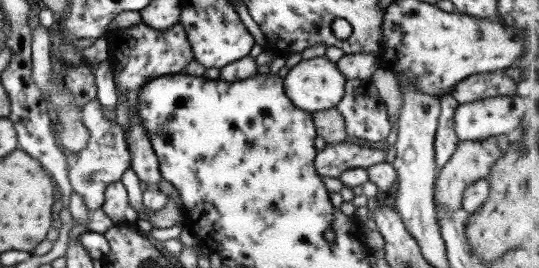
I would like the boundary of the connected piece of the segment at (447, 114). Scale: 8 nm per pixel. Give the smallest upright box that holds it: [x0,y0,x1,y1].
[434,94,459,171]

